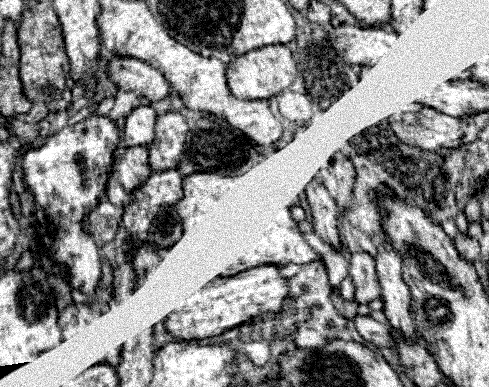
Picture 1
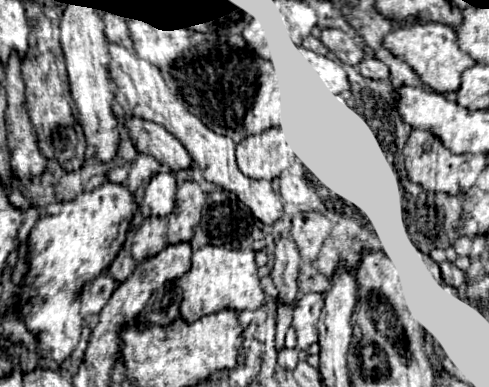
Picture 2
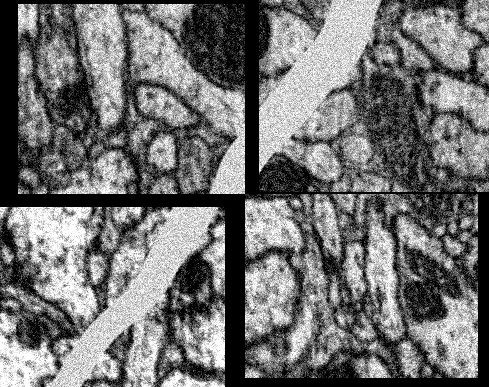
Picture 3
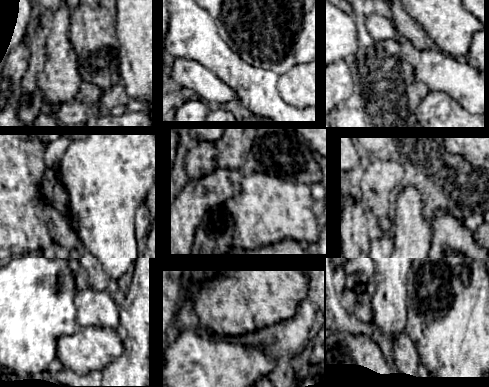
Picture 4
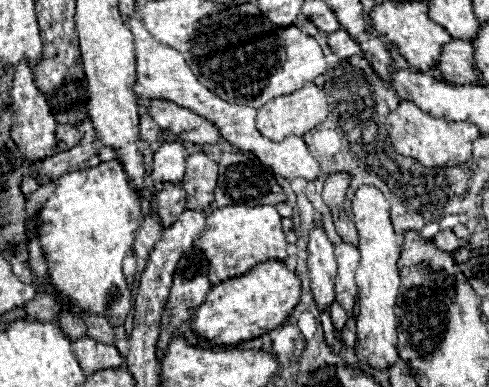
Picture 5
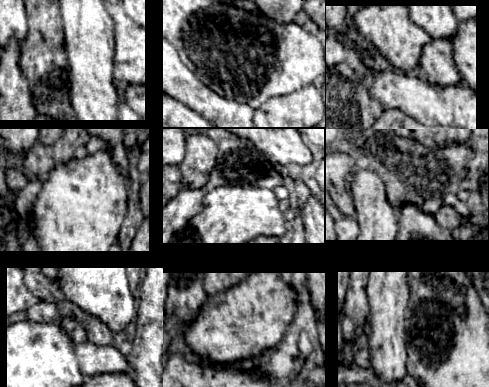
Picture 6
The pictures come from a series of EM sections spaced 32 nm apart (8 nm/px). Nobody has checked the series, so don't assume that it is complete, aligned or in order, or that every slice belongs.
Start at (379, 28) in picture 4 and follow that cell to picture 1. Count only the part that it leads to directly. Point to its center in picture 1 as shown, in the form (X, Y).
(318, 13)

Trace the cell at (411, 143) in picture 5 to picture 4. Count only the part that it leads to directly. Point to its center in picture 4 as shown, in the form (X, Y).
(444, 122)

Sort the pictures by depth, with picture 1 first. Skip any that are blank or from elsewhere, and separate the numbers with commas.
1, 2, 3, 4, 6, 5

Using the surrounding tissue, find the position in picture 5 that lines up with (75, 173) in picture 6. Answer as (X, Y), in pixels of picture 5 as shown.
(88, 178)

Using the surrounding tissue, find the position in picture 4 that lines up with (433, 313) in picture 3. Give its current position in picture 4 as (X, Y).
(438, 302)

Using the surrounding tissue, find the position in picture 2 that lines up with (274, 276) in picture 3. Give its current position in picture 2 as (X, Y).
(224, 328)

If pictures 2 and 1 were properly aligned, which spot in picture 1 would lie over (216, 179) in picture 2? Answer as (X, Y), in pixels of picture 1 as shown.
(201, 106)

